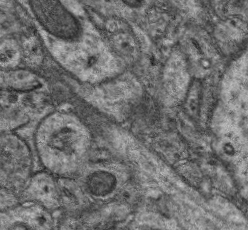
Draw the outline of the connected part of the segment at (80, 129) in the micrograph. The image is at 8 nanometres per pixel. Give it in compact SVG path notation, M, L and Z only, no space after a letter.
M62 101L62 102L53 102L53 103L63 104L63 106L65 107L63 109L58 109L54 111L53 113L48 115L46 118L44 118L44 120L40 123L39 127L37 128L36 134L35 134L36 149L37 149L39 158L45 170L47 170L48 172L50 172L56 177L73 177L78 172L82 164L86 161L88 154L95 146L94 134L93 134L92 128L90 127L90 125L83 118L83 114L79 110L79 106L74 101Z

